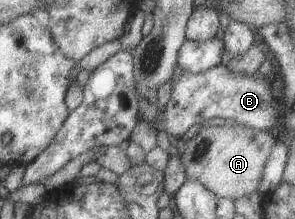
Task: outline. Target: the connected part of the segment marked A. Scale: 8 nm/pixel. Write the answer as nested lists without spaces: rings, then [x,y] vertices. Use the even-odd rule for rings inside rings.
[[[241,124],[203,127],[184,143],[181,159],[189,179],[202,181],[219,198],[237,199],[259,191],[267,161],[279,140],[274,132]]]

